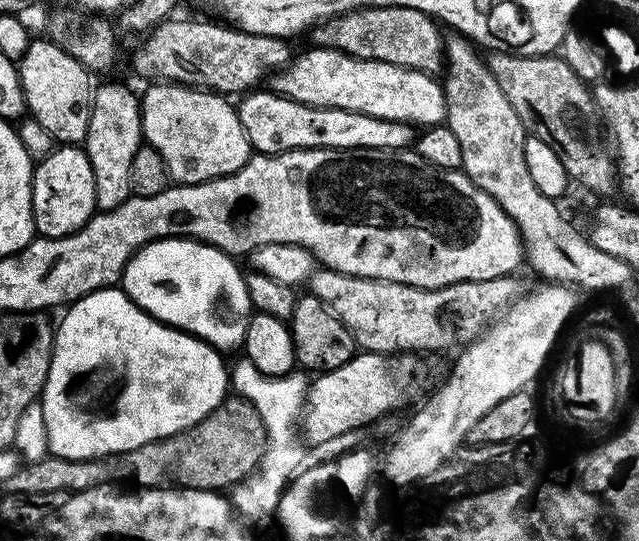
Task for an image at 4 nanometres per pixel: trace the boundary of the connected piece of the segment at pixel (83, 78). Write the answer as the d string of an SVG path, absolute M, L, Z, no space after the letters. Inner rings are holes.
M49 38L30 39L29 48L19 61L22 93L28 115L53 135L54 141L77 146L84 141L91 119L91 73Z

